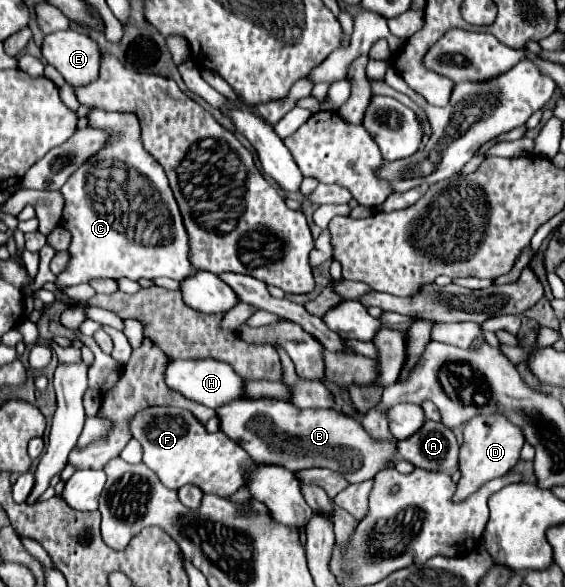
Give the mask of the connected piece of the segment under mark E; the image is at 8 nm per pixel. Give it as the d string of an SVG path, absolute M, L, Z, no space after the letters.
M75 29L49 33L43 39L41 53L73 87L89 85L97 79L101 53L97 43L85 33Z

